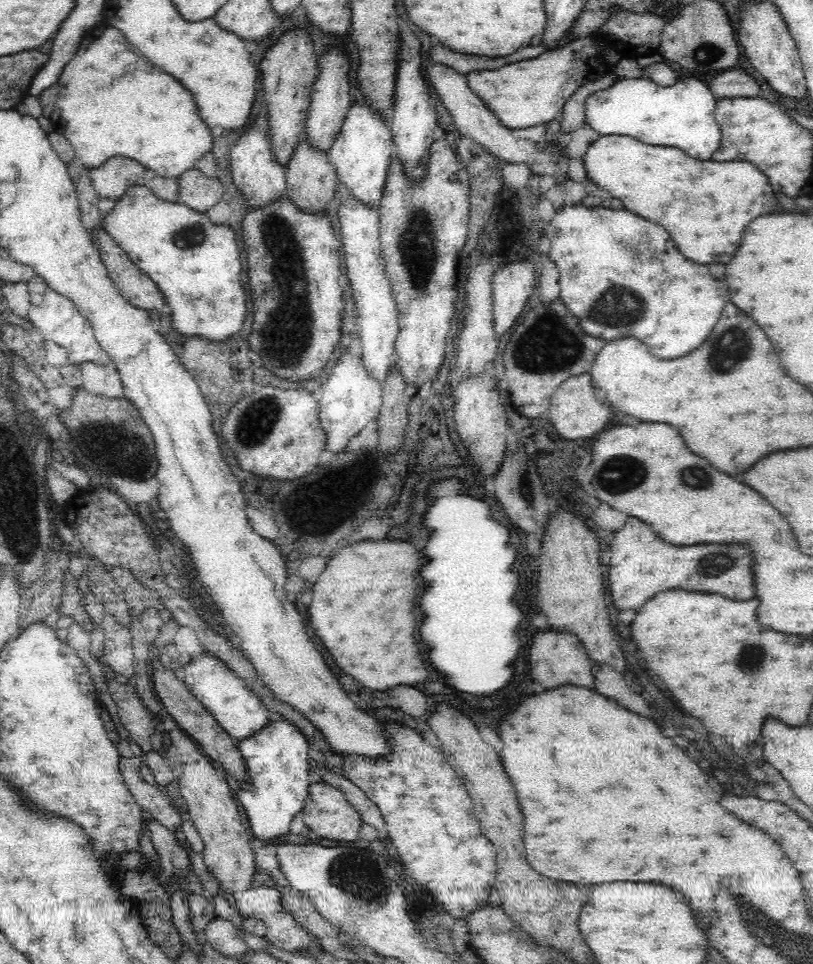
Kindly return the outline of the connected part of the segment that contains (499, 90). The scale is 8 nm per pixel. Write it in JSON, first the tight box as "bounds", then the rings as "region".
{"bounds":[467,34,614,130],"region":[[[599,34],[574,39],[554,52],[544,52],[534,60],[524,60],[518,64],[508,64],[492,72],[472,72],[467,74],[468,86],[481,98],[496,118],[506,128],[518,130],[535,124],[548,123],[562,117],[564,100],[578,90],[579,86],[592,80],[612,75],[614,64],[606,60],[605,50],[611,46]]]}

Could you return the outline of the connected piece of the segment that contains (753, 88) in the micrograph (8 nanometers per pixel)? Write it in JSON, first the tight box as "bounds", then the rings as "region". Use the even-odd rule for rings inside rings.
{"bounds":[709,69,760,100],"region":[[[726,69],[714,77],[709,83],[709,89],[719,100],[725,98],[756,97],[760,94],[760,86],[748,73],[734,69]]]}

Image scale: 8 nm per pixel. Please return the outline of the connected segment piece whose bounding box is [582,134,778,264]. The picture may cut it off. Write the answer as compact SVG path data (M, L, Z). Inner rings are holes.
M606 135L598 136L584 152L582 164L587 172L587 178L596 186L608 190L610 196L624 202L634 214L642 218L662 224L672 240L676 242L678 250L698 264L726 264L730 262L736 242L744 226L754 220L754 216L774 212L778 202L770 190L770 184L756 166L746 162L698 162L690 158L678 148L660 148L650 146L632 136ZM700 168L706 168L702 174ZM690 180L696 180L690 184ZM674 190L682 190L684 198L676 200L672 194ZM706 194L706 202L714 202L716 206L694 204L694 196ZM706 232L706 234L694 234Z

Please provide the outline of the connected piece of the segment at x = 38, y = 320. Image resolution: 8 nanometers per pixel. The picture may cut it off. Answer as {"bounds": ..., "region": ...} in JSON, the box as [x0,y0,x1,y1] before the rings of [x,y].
{"bounds":[27,275,112,367],"region":[[[35,275],[27,282],[29,288],[29,320],[33,326],[38,326],[44,335],[45,341],[52,341],[57,345],[66,348],[67,364],[72,364],[79,367],[84,363],[94,363],[97,365],[109,365],[112,359],[108,353],[99,346],[99,343],[94,337],[94,331],[90,323],[81,315],[81,312],[75,307],[73,301],[66,296],[58,294],[49,284],[44,281],[44,278]]]}

